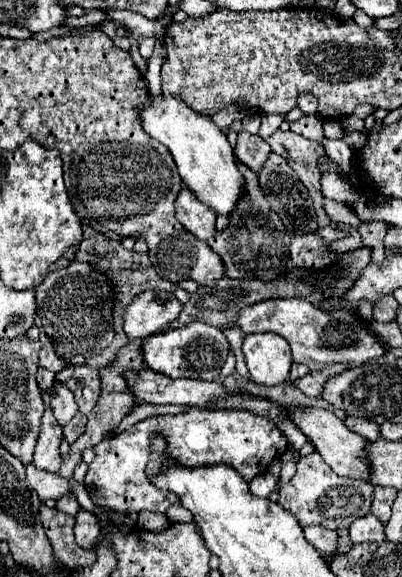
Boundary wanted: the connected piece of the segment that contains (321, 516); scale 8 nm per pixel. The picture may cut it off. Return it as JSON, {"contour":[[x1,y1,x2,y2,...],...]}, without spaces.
{"contour":[[314,452,310,456,302,456,298,460,298,470,296,470,294,478,286,486,282,486,278,492,280,494,278,504,284,510,290,510,302,528,316,524,316,526,328,526,328,530,338,530,338,534,340,534,338,552,346,552,352,546,346,528,350,528,350,522,354,522,356,518,366,516,370,512,372,492,374,492,374,486,370,482,342,478,342,476,334,474,332,468,326,462,322,462,320,454]]}

